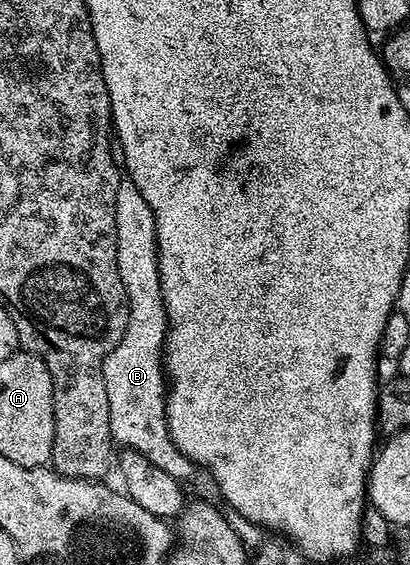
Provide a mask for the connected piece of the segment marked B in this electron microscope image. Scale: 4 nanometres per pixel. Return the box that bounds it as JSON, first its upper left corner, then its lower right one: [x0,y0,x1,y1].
[102,175,194,482]

